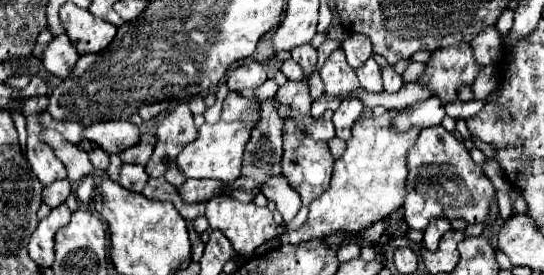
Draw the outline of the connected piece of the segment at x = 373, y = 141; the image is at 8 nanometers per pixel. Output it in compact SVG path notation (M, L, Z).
M397 109L385 111L381 117L357 119L345 155L335 161L329 189L309 205L309 217L305 225L301 225L297 231L287 231L279 237L283 243L297 245L311 239L323 239L341 229L359 231L401 207L405 199L405 179L409 173L405 165L405 155L409 147L417 141L421 129L411 127L405 133L395 131L395 117Z

